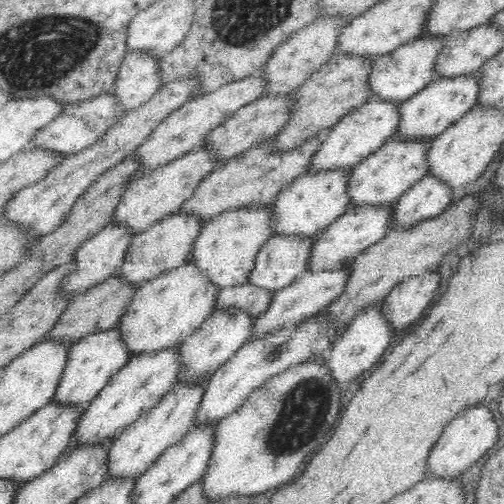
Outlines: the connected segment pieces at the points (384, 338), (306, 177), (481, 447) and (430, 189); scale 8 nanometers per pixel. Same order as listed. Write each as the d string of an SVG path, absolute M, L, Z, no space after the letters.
M380 301L372 304L370 308L358 314L352 320L350 326L344 330L344 334L331 346L330 351L326 352L322 363L327 368L328 376L336 384L348 384L350 380L358 378L360 372L368 370L374 362L378 362L378 358L382 356L382 352L386 350L386 346L390 344L392 332L387 326L387 322L381 318L379 314Z
M349 172L308 173L296 177L285 186L268 205L272 227L276 237L314 238L341 215L348 212L347 176Z
M472 408L464 414L460 414L456 420L452 420L436 444L432 446L428 460L426 460L426 470L432 478L442 478L443 480L453 480L459 478L474 462L487 454L486 450L492 449L498 441L500 432L498 425L494 423L493 416L488 412L488 408Z
M424 176L411 189L408 189L391 207L390 230L414 229L420 222L440 216L453 203L453 190L437 178Z

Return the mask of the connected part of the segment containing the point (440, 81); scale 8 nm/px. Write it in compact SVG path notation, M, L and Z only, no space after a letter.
M474 74L458 78L438 77L419 93L398 104L397 127L388 139L399 137L410 142L431 140L472 109L475 106L476 95L477 81Z

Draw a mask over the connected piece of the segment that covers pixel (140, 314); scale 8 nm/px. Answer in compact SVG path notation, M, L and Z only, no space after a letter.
M188 263L141 283L116 326L119 339L130 358L181 345L212 314L218 290L217 286L207 282L200 270Z

